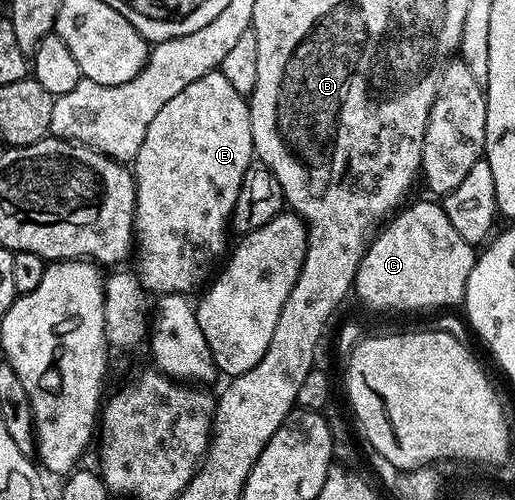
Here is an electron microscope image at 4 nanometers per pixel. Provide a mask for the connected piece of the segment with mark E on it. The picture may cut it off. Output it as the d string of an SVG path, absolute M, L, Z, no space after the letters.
M221 71L204 75L200 79L196 79L196 83L188 83L188 87L184 87L184 91L180 91L180 95L174 96L169 103L164 103L163 109L156 114L156 119L152 119L152 124L148 127L148 135L144 135L144 143L140 143L140 151L132 162L134 186L138 192L138 207L134 211L134 231L137 245L136 257L138 253L136 276L147 294L185 293L190 295L193 294L193 289L199 288L198 290L201 290L211 280L212 274L219 268L223 258L227 256L226 229L228 233L228 226L231 224L234 216L236 199L240 195L240 187L244 183L244 175L249 171L254 160L250 106L247 98L232 88L232 83L228 83L228 79L224 79Z

